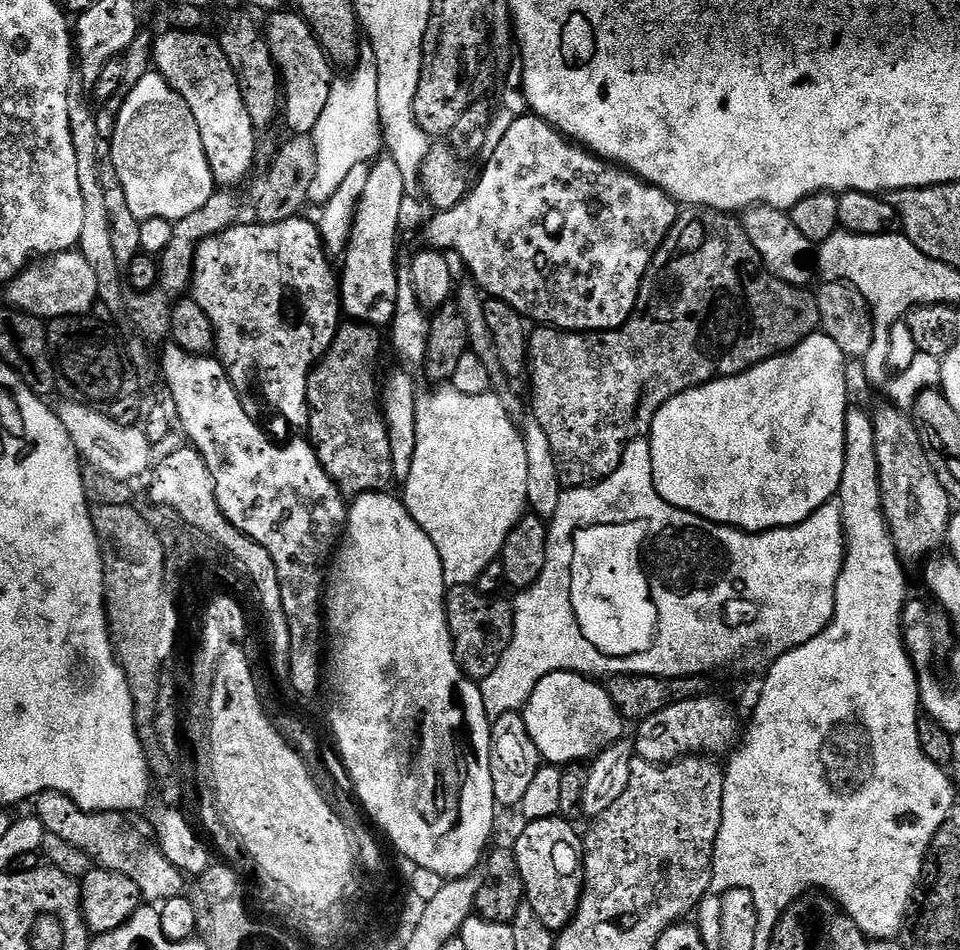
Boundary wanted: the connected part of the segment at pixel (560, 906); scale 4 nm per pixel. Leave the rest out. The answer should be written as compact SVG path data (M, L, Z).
M551 816L545 820L530 820L523 825L514 843L518 870L524 879L527 907L542 918L546 927L565 928L572 921L580 897L584 894L584 845L581 833L576 833L564 818Z

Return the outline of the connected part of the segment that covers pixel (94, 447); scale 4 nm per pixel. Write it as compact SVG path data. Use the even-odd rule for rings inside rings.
M79 402L79 403L80 404L62 405L60 408L60 412L58 411L58 422L59 422L59 424L61 424L61 426L63 426L64 432L66 434L70 434L70 438L72 439L73 449L75 449L75 451L77 453L79 453L79 455L81 457L83 457L83 459L85 461L87 461L87 463L89 465L92 465L92 466L96 467L98 470L100 470L102 473L109 475L110 478L127 481L127 482L135 482L134 480L138 479L139 476L142 475L144 471L145 471L144 472L144 475L145 475L145 473L147 473L149 471L149 469L151 469L153 467L153 464L154 464L153 445L154 444L147 440L147 436L144 433L143 427L136 426L136 428L131 428L130 425L124 424L124 423L128 423L128 422L121 422L119 419L113 418L113 417L105 414L103 411L93 410L91 407L89 407L89 405L87 403L84 403L84 402Z

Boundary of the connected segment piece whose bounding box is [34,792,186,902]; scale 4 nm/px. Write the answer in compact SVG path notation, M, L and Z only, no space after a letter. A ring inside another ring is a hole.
M42 792L35 797L35 815L48 832L66 838L78 846L93 862L109 872L117 872L138 886L141 897L148 902L163 902L185 891L185 873L176 869L155 843L152 844L127 820L127 815L116 810L85 810L65 792Z

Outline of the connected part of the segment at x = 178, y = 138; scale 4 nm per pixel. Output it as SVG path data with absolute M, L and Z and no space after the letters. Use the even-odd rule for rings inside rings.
M155 70L146 73L127 95L124 105L121 103L116 113L116 129L112 132L111 159L114 162L114 170L118 174L118 182L122 182L122 190L126 194L126 206L130 206L130 214L134 214L134 218L138 218L141 222L146 220L171 220L175 222L194 214L194 210L201 208L211 198L213 192L217 191L218 185L212 176L210 162L206 158L206 150L202 146L202 134L198 134L198 122L194 122L194 114L190 110L190 106L186 106L186 102L180 95Z

